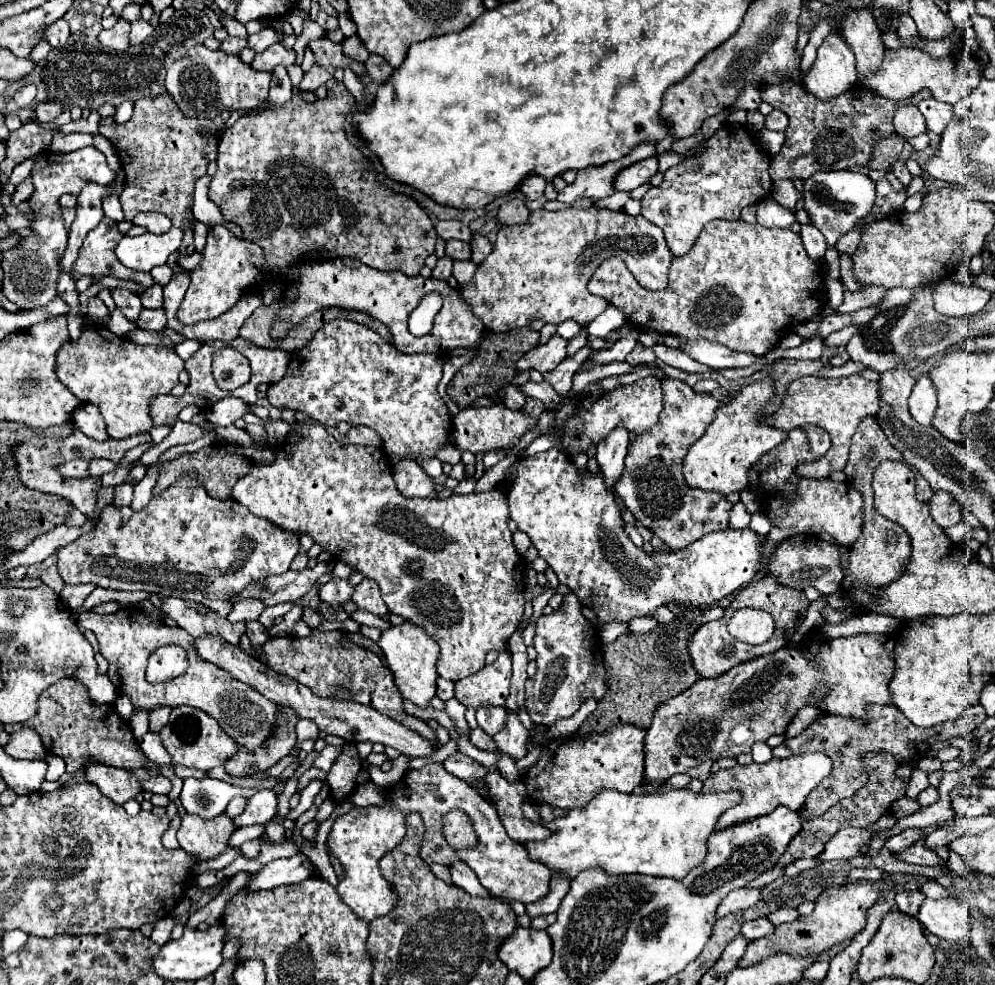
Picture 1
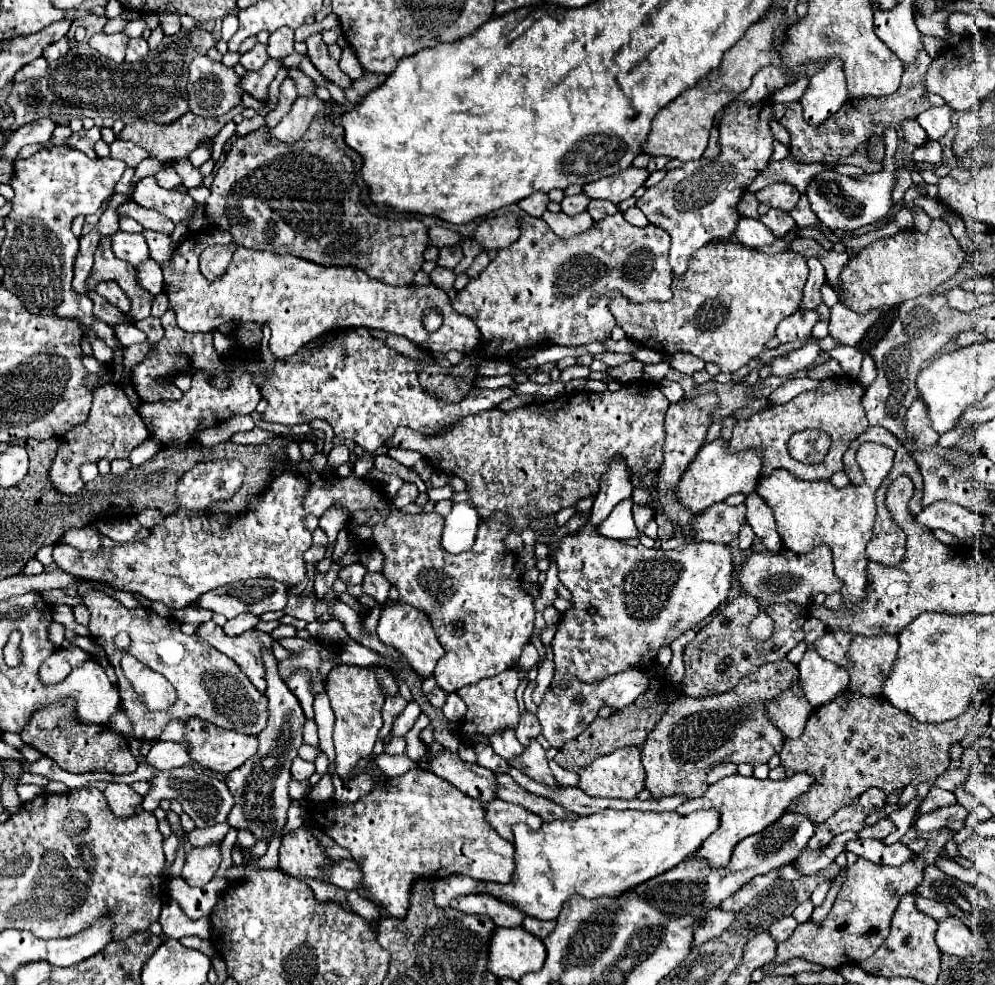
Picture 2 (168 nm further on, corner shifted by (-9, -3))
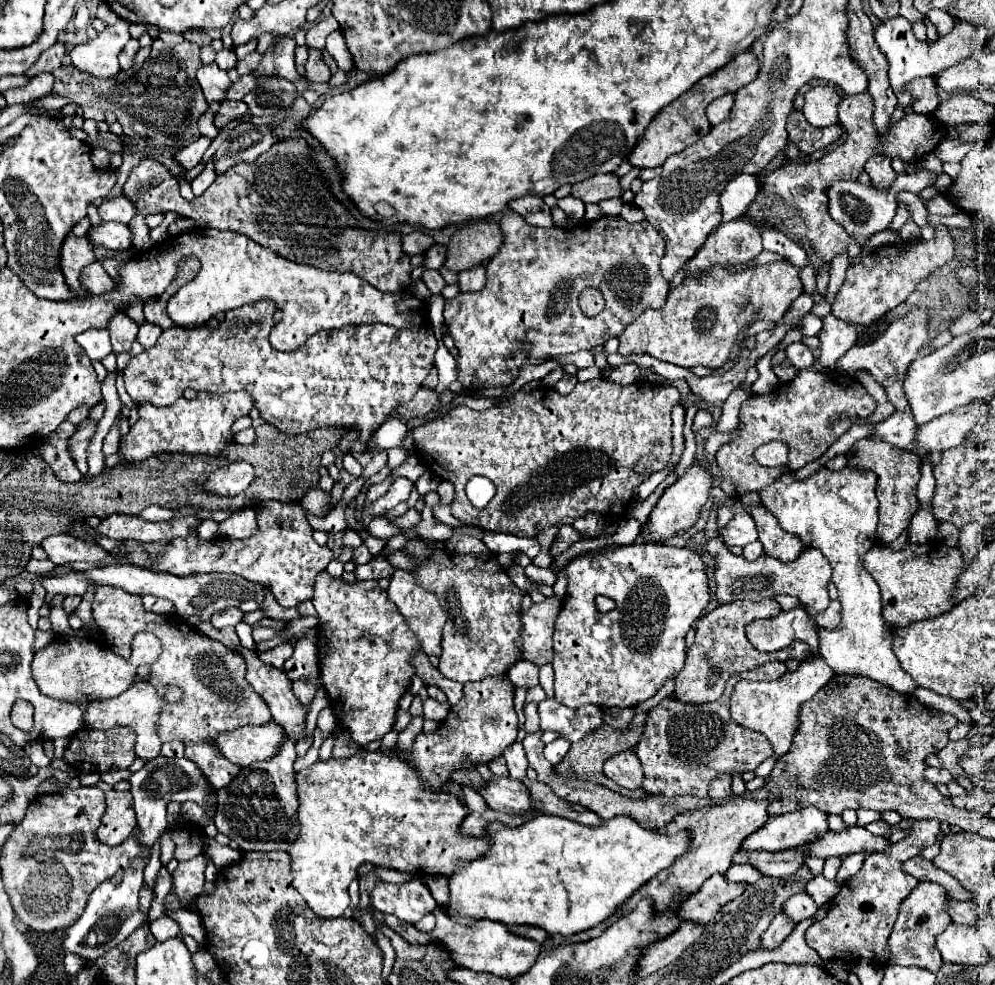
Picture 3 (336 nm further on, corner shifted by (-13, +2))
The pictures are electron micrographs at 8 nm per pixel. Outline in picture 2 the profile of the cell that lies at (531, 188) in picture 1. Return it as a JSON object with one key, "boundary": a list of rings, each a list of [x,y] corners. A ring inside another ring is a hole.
{"boundary":[[[537,190],[535,194],[531,194],[531,196],[527,196],[527,198],[523,198],[523,200],[519,202],[521,210],[525,210],[527,214],[537,216],[537,218],[541,218],[541,214],[543,214],[545,208],[547,208],[547,204],[549,204],[549,196],[547,196],[545,192],[541,192],[541,190]]]}

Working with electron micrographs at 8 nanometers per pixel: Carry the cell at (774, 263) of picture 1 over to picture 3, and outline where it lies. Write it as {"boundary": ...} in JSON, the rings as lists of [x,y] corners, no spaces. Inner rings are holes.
{"boundary":[[[777,261],[777,263],[767,263],[755,269],[747,271],[727,271],[721,265],[711,265],[707,271],[699,273],[695,279],[683,279],[683,283],[675,289],[669,291],[665,307],[651,311],[647,309],[633,321],[625,331],[619,335],[619,349],[617,353],[621,355],[651,355],[659,361],[667,361],[685,369],[693,369],[697,365],[707,365],[707,367],[721,367],[727,363],[727,355],[731,345],[735,343],[739,331],[753,319],[769,319],[769,321],[779,321],[783,313],[789,309],[793,299],[797,299],[803,293],[803,285],[799,281],[799,269],[793,267],[789,261]]]}

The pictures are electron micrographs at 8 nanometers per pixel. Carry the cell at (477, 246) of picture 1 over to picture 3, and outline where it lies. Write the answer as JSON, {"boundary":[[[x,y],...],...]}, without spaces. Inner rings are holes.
{"boundary":[[[477,265],[469,271],[461,271],[457,285],[461,291],[467,291],[467,293],[481,291],[481,287],[485,287],[485,267]]]}

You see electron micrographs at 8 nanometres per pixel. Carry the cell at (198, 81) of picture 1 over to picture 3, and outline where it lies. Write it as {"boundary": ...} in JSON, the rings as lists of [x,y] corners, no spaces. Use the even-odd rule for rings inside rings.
{"boundary":[[[215,63],[201,65],[197,71],[197,81],[203,89],[203,95],[207,103],[213,101],[223,101],[225,99],[225,89],[229,89],[231,81],[223,69],[219,69]]]}

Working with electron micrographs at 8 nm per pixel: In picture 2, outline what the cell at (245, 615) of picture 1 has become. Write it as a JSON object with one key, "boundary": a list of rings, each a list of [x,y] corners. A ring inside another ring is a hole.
{"boundary":[[[239,614],[237,618],[231,618],[225,626],[223,626],[223,630],[225,630],[225,634],[229,634],[229,636],[237,636],[237,634],[243,634],[245,630],[249,630],[249,628],[255,628],[259,624],[259,616],[257,614]]]}

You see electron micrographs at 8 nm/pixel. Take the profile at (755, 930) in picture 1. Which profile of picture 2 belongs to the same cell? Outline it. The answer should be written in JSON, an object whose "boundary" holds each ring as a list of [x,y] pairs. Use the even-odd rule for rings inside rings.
{"boundary":[[[787,916],[787,918],[779,920],[779,922],[775,922],[775,924],[769,928],[769,934],[773,936],[775,942],[785,942],[785,940],[793,934],[793,930],[797,928],[797,924],[799,924],[799,922],[797,922],[793,916]]]}

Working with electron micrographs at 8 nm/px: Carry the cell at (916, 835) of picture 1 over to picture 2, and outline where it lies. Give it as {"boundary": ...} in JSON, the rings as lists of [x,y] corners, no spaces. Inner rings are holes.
{"boundary":[[[955,804],[955,806],[937,808],[933,812],[921,814],[919,820],[915,822],[915,828],[919,834],[929,834],[935,830],[941,830],[943,826],[947,826],[953,820],[965,820],[965,818],[967,818],[967,810],[961,804]]]}

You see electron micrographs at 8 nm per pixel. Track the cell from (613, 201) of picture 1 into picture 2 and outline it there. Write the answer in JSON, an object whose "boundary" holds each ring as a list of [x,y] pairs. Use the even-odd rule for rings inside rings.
{"boundary":[[[593,200],[593,202],[589,204],[587,212],[589,212],[589,214],[593,216],[593,220],[597,222],[597,220],[601,220],[601,218],[605,218],[605,216],[611,216],[611,214],[619,212],[619,208],[617,208],[615,204],[607,202],[607,200]]]}

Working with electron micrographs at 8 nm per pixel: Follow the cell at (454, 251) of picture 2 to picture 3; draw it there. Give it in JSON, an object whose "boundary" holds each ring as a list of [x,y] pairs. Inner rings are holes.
{"boundary":[[[433,245],[425,251],[425,269],[441,269],[445,261],[445,247],[443,245]]]}

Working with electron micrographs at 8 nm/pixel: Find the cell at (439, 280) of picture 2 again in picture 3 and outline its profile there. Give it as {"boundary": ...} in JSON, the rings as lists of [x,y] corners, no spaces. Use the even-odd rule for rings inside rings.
{"boundary":[[[425,271],[423,275],[421,275],[421,281],[427,285],[427,289],[433,293],[433,295],[439,295],[441,293],[441,289],[445,287],[445,281],[443,281],[443,277],[441,277],[441,273],[439,271]]]}

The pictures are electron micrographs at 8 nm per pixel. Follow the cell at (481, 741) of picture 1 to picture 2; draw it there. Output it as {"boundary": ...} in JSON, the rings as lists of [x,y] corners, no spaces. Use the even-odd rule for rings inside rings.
{"boundary":[[[477,744],[475,754],[477,754],[479,766],[485,766],[485,768],[495,770],[495,772],[507,772],[509,770],[509,762],[505,758],[501,758],[499,754],[495,754],[495,750],[489,744]]]}

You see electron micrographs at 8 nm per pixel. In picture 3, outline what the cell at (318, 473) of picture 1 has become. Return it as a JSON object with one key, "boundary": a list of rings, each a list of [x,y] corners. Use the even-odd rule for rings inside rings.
{"boundary":[[[409,541],[405,545],[405,551],[409,551],[417,561],[419,567],[413,571],[415,579],[419,585],[425,589],[433,591],[445,613],[447,613],[447,623],[443,627],[443,639],[441,639],[441,657],[439,657],[439,671],[457,683],[467,683],[467,681],[481,681],[485,677],[495,677],[495,675],[505,675],[513,663],[519,661],[521,649],[519,649],[519,637],[521,637],[521,589],[513,585],[505,569],[499,565],[497,555],[459,555],[459,553],[449,553],[449,551],[439,551],[431,553],[429,547],[423,541]]]}

